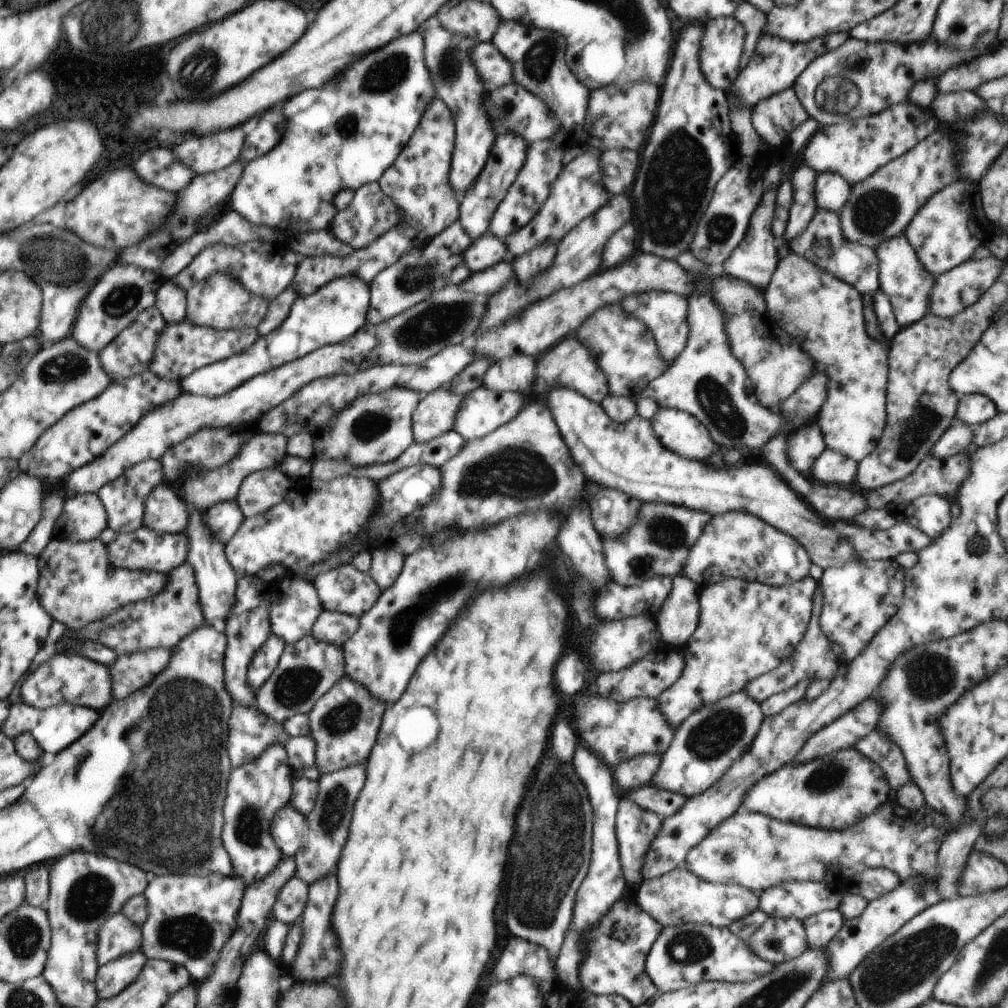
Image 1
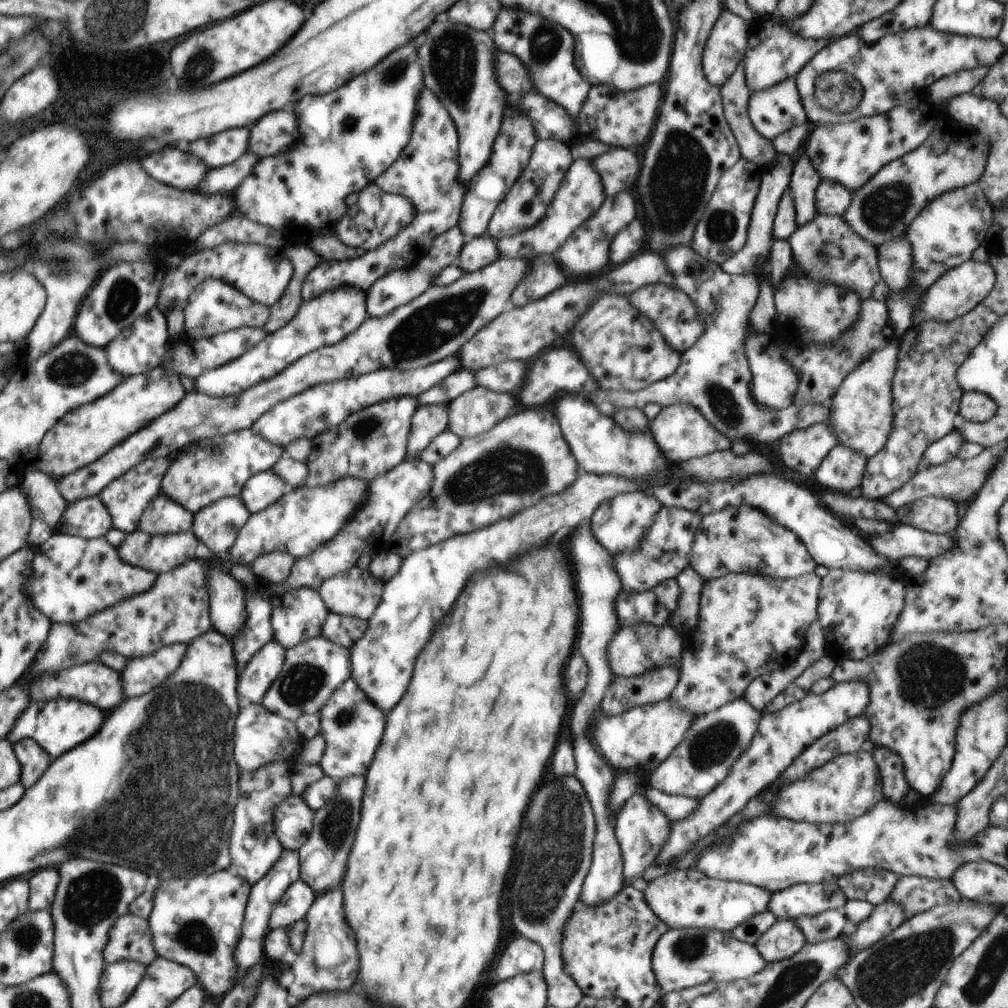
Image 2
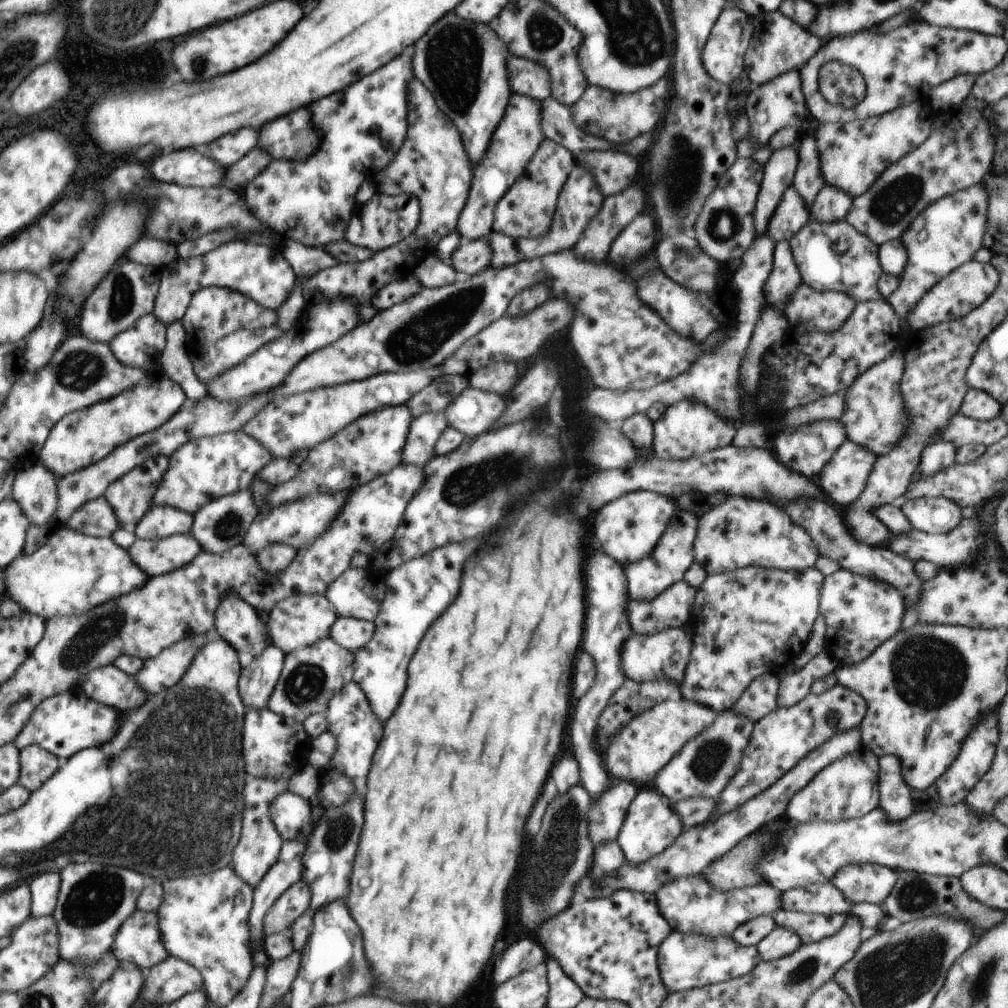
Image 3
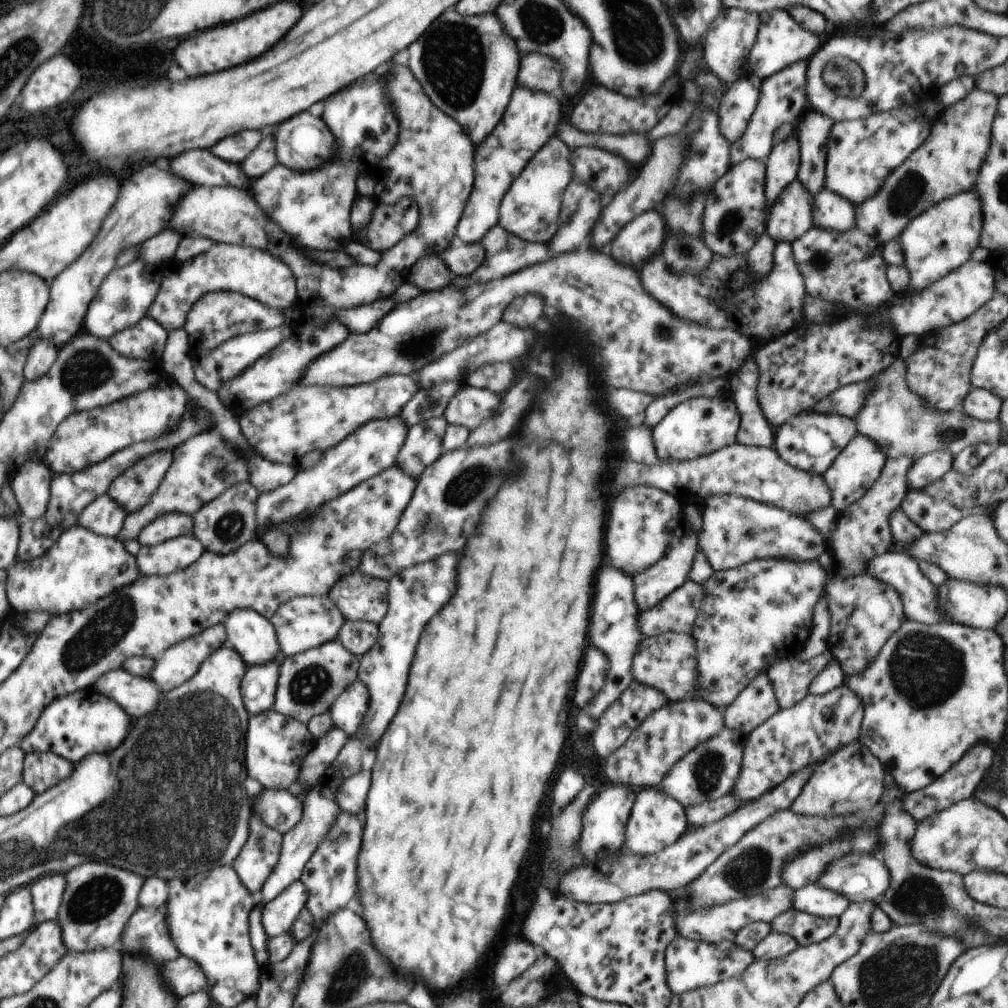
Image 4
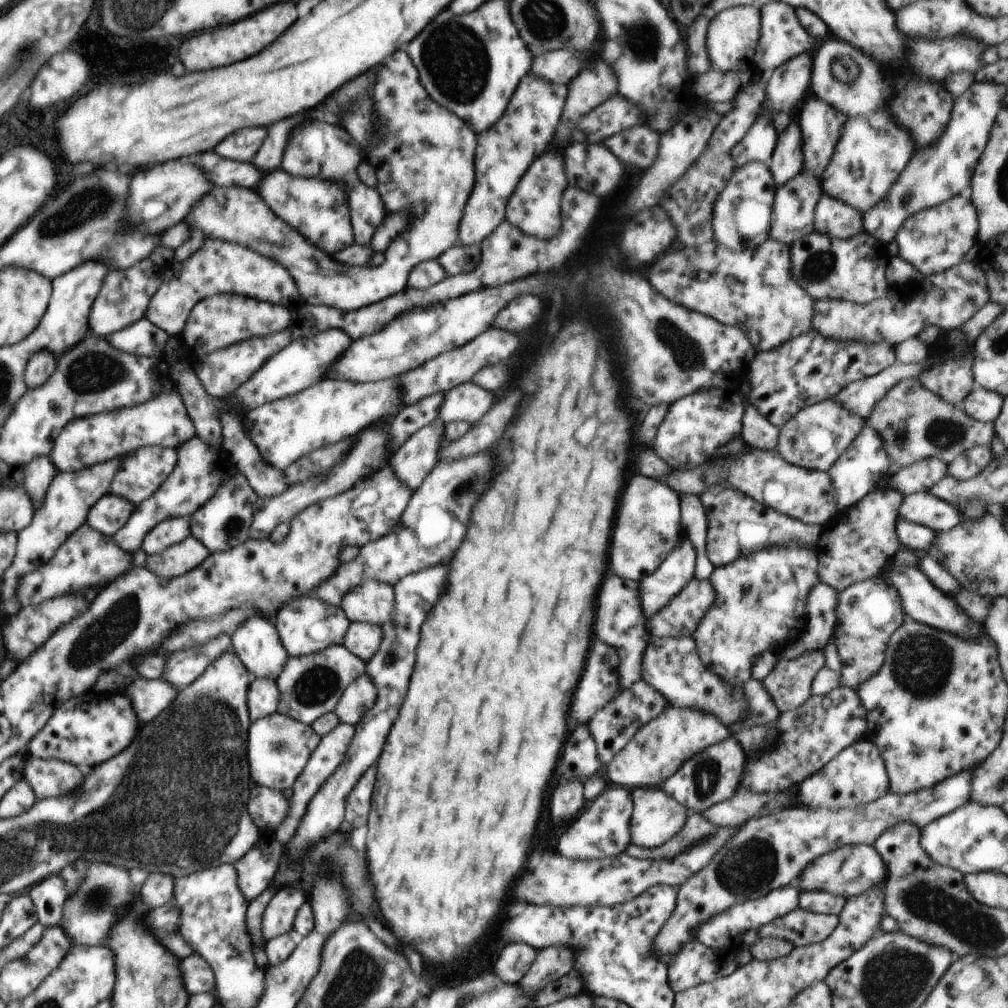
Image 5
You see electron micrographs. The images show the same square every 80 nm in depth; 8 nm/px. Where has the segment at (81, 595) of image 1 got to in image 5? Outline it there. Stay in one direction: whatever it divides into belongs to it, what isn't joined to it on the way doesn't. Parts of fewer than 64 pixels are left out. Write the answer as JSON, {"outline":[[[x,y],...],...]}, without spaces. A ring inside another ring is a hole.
{"outline":[[[82,526],[80,530],[76,530],[56,552],[56,556],[52,558],[52,562],[44,564],[42,568],[38,568],[36,572],[24,576],[20,580],[20,590],[18,590],[18,598],[20,602],[24,602],[23,608],[32,606],[32,604],[40,604],[48,598],[56,598],[62,594],[74,594],[74,592],[82,592],[84,588],[94,588],[100,584],[108,584],[114,582],[118,576],[126,574],[132,566],[132,558],[128,558],[128,554],[124,554],[110,538],[106,538],[104,534],[92,530],[90,526]]]}

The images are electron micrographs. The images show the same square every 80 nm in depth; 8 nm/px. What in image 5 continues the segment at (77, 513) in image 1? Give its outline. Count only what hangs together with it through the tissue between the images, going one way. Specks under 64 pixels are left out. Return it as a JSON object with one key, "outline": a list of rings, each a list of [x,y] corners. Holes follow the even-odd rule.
{"outline":[[[109,492],[88,512],[88,524],[94,530],[112,536],[116,530],[120,530],[120,526],[127,524],[135,508],[133,503]]]}

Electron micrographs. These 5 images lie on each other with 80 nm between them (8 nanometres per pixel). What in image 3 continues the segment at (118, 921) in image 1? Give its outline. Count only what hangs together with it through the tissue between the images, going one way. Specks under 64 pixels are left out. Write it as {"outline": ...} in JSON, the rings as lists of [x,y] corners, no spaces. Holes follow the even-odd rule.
{"outline":[[[136,910],[128,916],[112,942],[110,952],[118,962],[129,961],[136,964],[142,970],[144,979],[148,978],[152,966],[170,957],[160,940],[156,911],[146,913]]]}

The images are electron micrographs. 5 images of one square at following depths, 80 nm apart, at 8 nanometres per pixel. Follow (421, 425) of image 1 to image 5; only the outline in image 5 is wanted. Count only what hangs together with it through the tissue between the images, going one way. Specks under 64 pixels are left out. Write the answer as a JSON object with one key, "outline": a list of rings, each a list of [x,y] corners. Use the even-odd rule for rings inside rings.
{"outline":[[[438,419],[418,430],[388,460],[388,466],[399,482],[410,491],[416,491],[439,462],[441,439],[446,424]]]}

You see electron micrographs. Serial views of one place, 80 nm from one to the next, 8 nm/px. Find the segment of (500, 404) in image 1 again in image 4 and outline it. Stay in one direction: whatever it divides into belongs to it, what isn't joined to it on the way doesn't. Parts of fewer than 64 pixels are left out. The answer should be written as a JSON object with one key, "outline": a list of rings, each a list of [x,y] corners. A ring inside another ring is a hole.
{"outline":[[[462,383],[461,389],[448,402],[443,418],[448,426],[462,426],[474,432],[495,414],[497,410],[494,408],[500,400],[502,398],[498,394]]]}

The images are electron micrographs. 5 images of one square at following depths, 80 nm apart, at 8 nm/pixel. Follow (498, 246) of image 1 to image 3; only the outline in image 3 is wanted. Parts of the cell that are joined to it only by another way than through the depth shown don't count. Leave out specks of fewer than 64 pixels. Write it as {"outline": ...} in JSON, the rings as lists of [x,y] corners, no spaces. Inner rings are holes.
{"outline":[[[487,238],[462,240],[456,252],[452,254],[452,266],[457,272],[478,274],[490,266],[493,252]]]}

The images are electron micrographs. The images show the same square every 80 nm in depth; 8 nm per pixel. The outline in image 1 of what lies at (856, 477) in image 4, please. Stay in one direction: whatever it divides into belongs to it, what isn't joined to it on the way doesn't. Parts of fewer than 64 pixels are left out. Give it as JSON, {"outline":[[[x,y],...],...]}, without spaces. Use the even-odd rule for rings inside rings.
{"outline":[[[826,449],[812,465],[812,476],[826,485],[846,486],[854,480],[859,463],[841,452]]]}

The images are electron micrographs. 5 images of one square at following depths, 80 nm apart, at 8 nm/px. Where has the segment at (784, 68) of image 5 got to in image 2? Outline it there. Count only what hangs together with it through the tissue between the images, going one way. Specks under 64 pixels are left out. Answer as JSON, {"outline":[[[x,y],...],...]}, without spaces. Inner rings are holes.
{"outline":[[[784,80],[780,86],[756,91],[749,96],[748,114],[754,128],[766,140],[776,138],[798,124],[806,122],[806,112],[794,80]]]}

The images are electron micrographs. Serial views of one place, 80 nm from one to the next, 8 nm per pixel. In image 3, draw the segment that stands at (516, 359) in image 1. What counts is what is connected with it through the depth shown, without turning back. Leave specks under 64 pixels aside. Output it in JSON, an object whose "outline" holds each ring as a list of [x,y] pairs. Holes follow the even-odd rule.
{"outline":[[[512,362],[496,363],[472,374],[468,380],[469,387],[507,397],[518,382],[518,370]]]}

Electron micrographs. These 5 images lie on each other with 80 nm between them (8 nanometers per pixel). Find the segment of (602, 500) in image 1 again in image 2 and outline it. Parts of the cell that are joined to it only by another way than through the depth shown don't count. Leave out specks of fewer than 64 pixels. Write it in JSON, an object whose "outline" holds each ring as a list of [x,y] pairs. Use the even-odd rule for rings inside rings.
{"outline":[[[636,491],[615,496],[614,500],[604,502],[594,514],[592,514],[592,532],[596,534],[596,540],[610,552],[620,554],[626,551],[637,551],[639,544],[649,531],[656,515],[663,504],[648,493]]]}

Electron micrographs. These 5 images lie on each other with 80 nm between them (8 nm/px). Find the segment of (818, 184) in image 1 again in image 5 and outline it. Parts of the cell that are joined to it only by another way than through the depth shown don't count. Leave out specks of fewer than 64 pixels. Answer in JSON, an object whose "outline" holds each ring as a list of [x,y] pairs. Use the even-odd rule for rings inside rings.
{"outline":[[[824,192],[821,195],[818,205],[815,207],[813,228],[819,234],[828,236],[829,239],[847,240],[863,233],[863,216],[852,206],[828,197]]]}

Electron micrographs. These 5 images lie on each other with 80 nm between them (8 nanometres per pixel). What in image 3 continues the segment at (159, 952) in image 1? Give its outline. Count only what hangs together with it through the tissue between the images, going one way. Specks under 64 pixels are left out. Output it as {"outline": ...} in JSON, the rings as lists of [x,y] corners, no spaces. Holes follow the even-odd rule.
{"outline":[[[231,866],[210,874],[166,880],[164,900],[160,902],[158,930],[168,956],[192,964],[203,980],[209,1002],[226,1006],[246,986],[252,974],[252,950],[248,918],[252,910],[253,889]]]}

